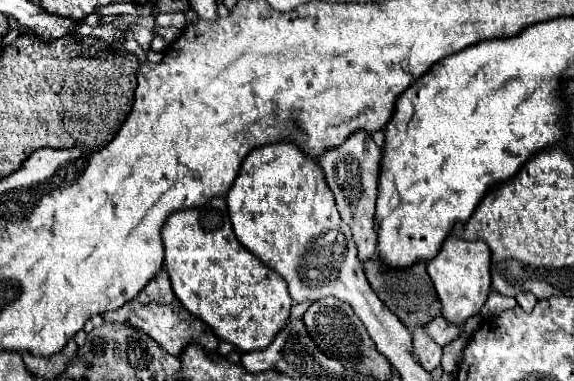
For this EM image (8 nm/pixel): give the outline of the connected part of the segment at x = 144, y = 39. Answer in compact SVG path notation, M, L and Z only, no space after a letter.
M133 26L133 34L135 34L137 44L147 52L151 46L151 40L153 40L153 32L147 28L141 28L141 26Z

